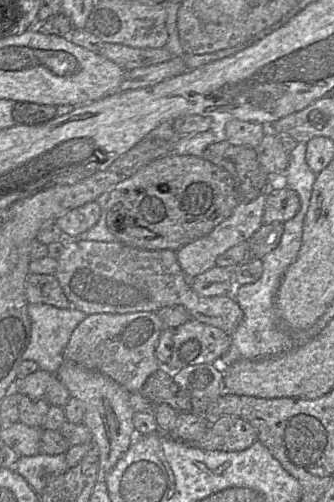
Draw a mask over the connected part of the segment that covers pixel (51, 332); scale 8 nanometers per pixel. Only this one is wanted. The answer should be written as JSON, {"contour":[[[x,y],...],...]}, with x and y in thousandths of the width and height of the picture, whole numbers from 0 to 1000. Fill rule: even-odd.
{"contour":[[[120,604],[84,606],[81,624],[93,645],[93,669],[66,715],[69,719],[99,717],[117,727],[117,737],[168,747],[192,719],[189,701],[216,661],[263,627],[216,610],[198,616],[180,616]]]}

